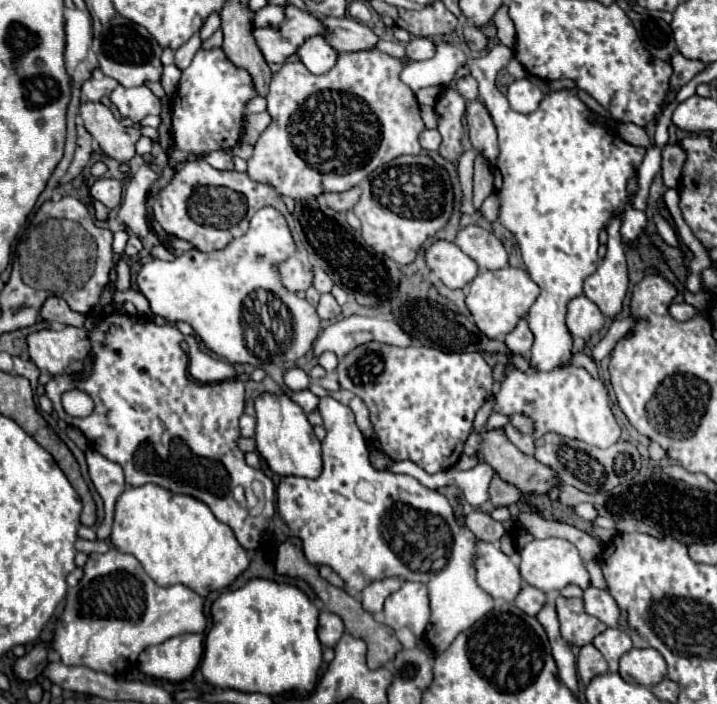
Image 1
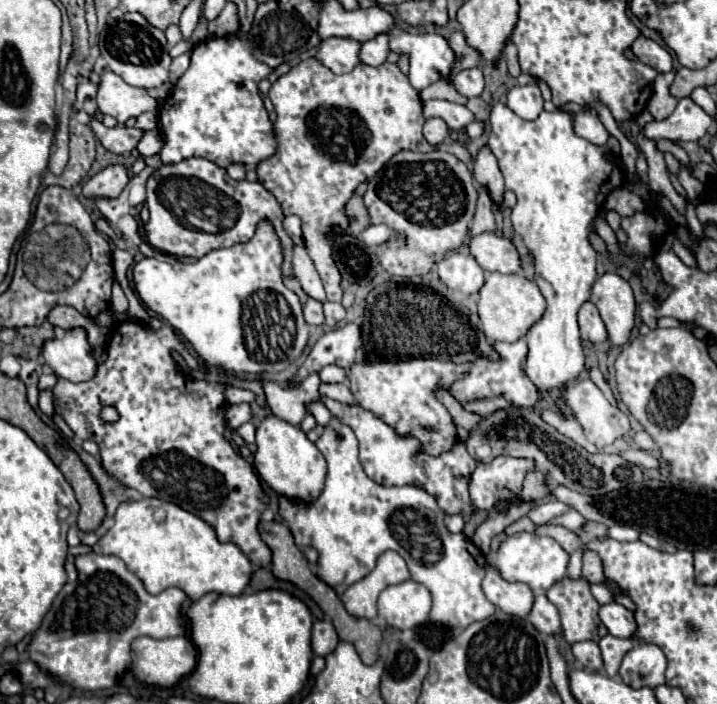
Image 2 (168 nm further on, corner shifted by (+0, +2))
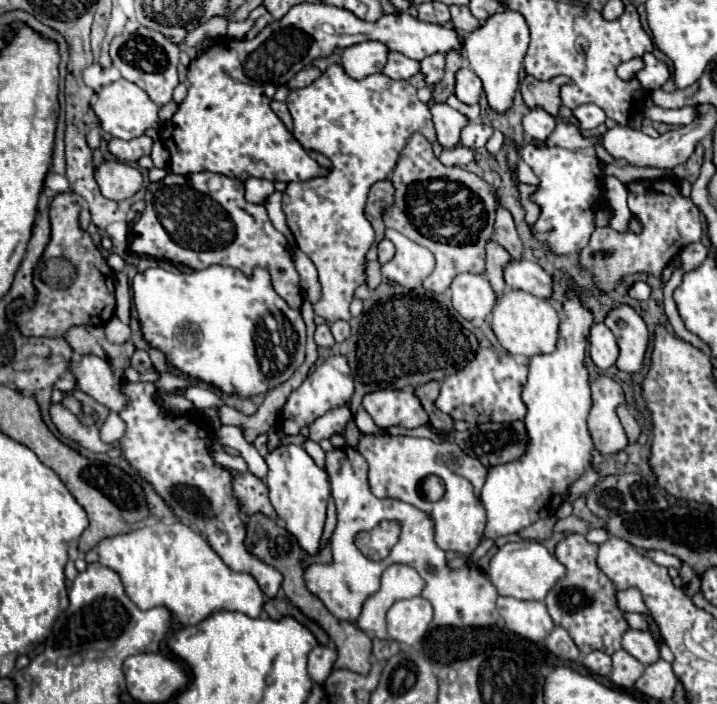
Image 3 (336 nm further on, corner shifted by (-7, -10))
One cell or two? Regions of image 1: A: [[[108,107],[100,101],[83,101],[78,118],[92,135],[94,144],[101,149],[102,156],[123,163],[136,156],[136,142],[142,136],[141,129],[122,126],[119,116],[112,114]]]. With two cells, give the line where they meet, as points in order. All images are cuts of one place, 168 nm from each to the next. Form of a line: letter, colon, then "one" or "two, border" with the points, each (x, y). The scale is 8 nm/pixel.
A: one

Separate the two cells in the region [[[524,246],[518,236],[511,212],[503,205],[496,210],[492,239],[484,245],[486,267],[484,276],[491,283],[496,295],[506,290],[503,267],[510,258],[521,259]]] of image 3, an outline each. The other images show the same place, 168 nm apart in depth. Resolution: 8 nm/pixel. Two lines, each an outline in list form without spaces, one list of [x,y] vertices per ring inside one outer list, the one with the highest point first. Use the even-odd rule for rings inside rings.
[[[500,205],[496,210],[492,239],[501,244],[513,258],[521,259],[524,246],[518,236],[511,212],[503,205]]]
[[[495,239],[487,241],[486,245],[484,245],[484,253],[486,255],[484,276],[491,283],[496,295],[501,295],[502,291],[506,290],[503,267],[512,256]]]

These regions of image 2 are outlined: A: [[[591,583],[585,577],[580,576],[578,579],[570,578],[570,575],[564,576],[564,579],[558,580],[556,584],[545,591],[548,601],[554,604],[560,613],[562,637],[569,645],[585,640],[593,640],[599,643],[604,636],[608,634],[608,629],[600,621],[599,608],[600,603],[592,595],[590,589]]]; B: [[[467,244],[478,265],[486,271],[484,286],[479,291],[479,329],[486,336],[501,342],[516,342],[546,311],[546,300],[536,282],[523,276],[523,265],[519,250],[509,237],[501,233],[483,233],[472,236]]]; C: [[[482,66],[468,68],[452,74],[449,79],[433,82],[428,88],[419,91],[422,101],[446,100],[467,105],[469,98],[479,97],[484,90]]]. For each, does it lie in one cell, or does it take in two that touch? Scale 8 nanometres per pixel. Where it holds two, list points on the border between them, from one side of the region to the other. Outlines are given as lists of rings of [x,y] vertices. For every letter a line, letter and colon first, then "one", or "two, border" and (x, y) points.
A: one
B: two, border (522, 273), (499, 273), (493, 271), (486, 274)
C: two, border (450, 78), (455, 89), (467, 99)

